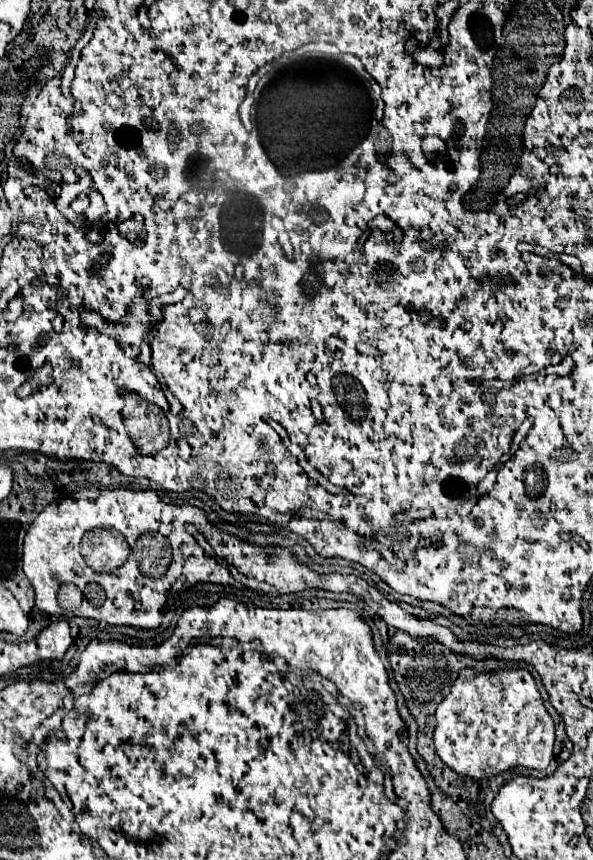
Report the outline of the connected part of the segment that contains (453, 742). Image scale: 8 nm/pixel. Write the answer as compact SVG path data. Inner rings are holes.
M465 668L435 712L433 740L437 756L453 772L483 780L521 766L545 770L553 758L555 728L527 670L479 674Z

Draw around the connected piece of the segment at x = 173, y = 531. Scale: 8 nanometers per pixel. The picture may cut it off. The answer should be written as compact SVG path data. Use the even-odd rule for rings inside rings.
M85 488L51 502L29 526L23 542L23 572L35 588L35 606L51 616L73 614L115 626L153 630L161 626L166 593L171 592L179 576L187 576L191 584L215 582L227 586L229 570L207 556L185 526L175 520L173 504L161 504L159 496L151 490L135 492L125 488ZM97 526L119 530L131 546L125 566L111 574L93 572L79 554L83 534ZM101 594L105 594L103 604Z

